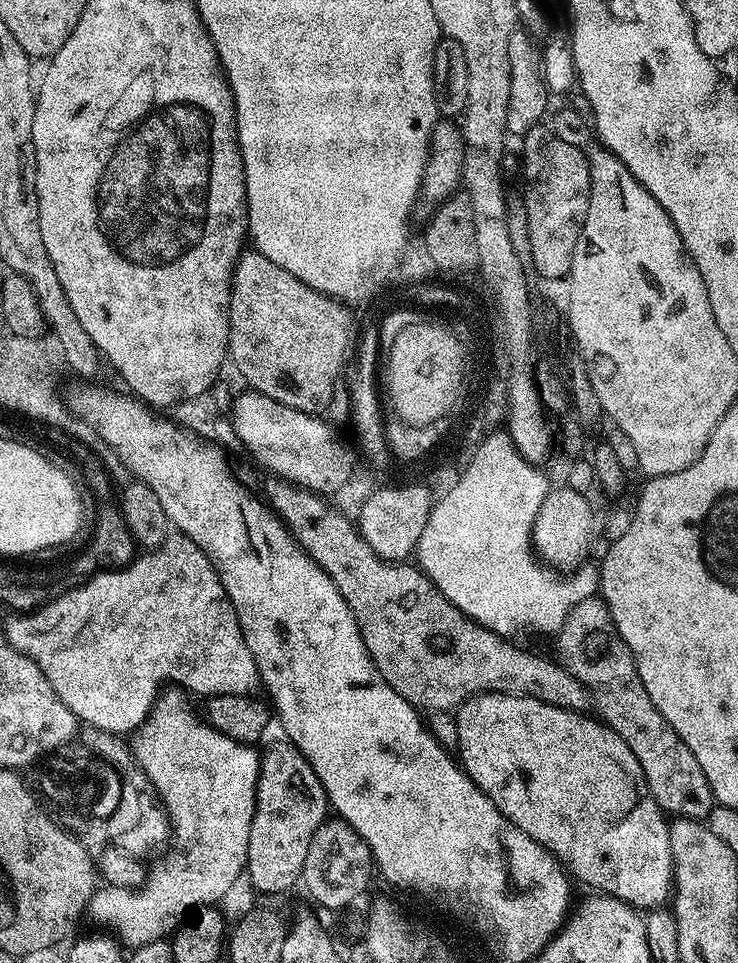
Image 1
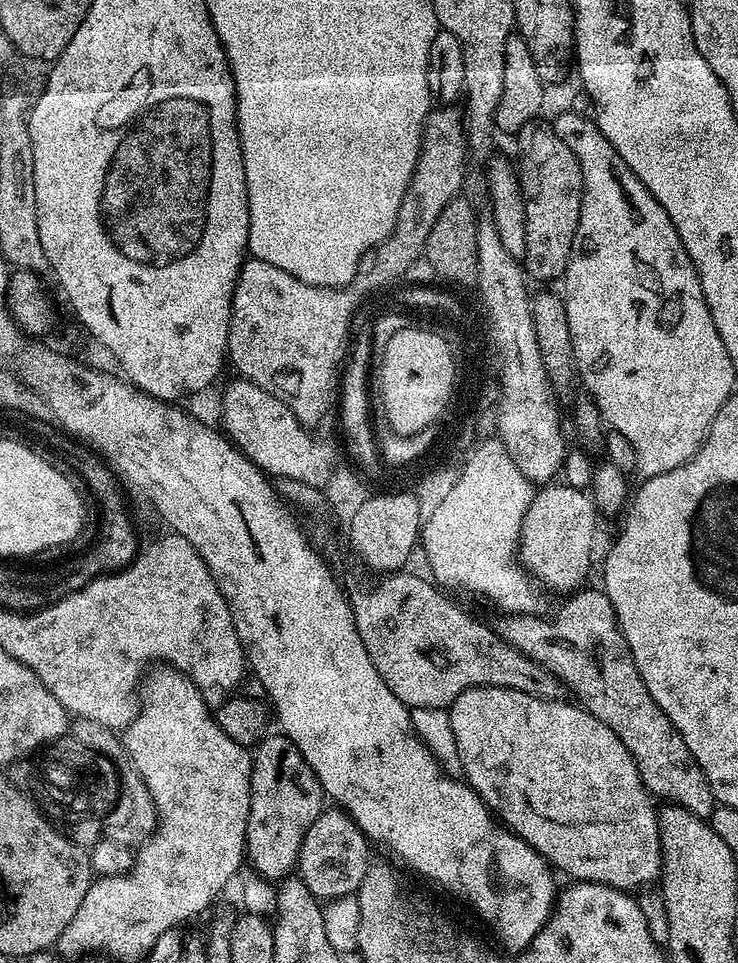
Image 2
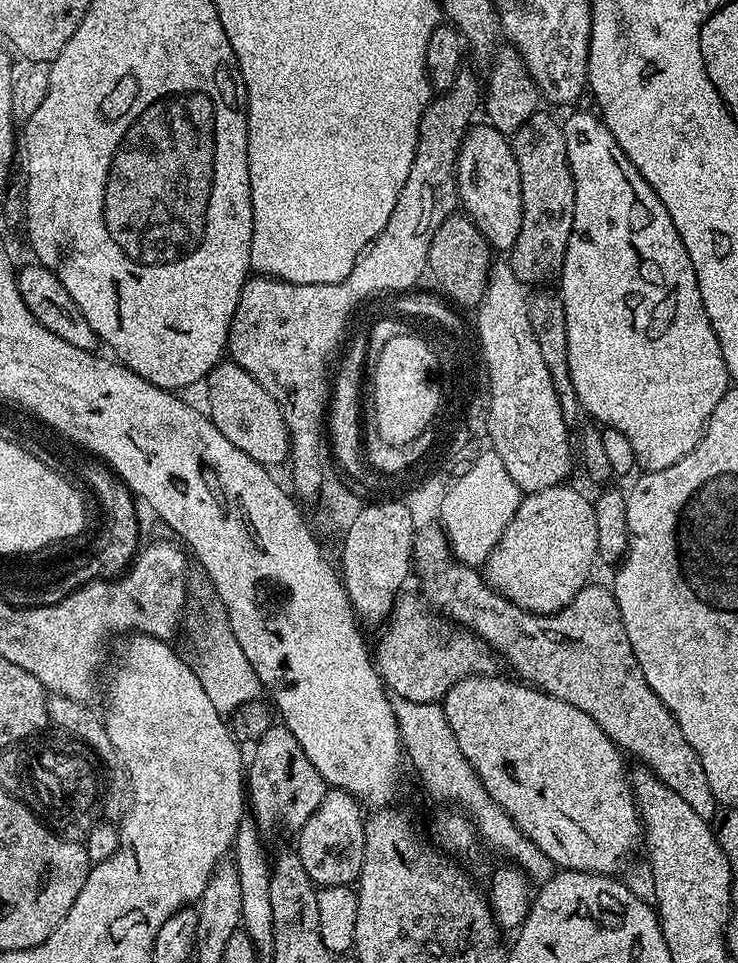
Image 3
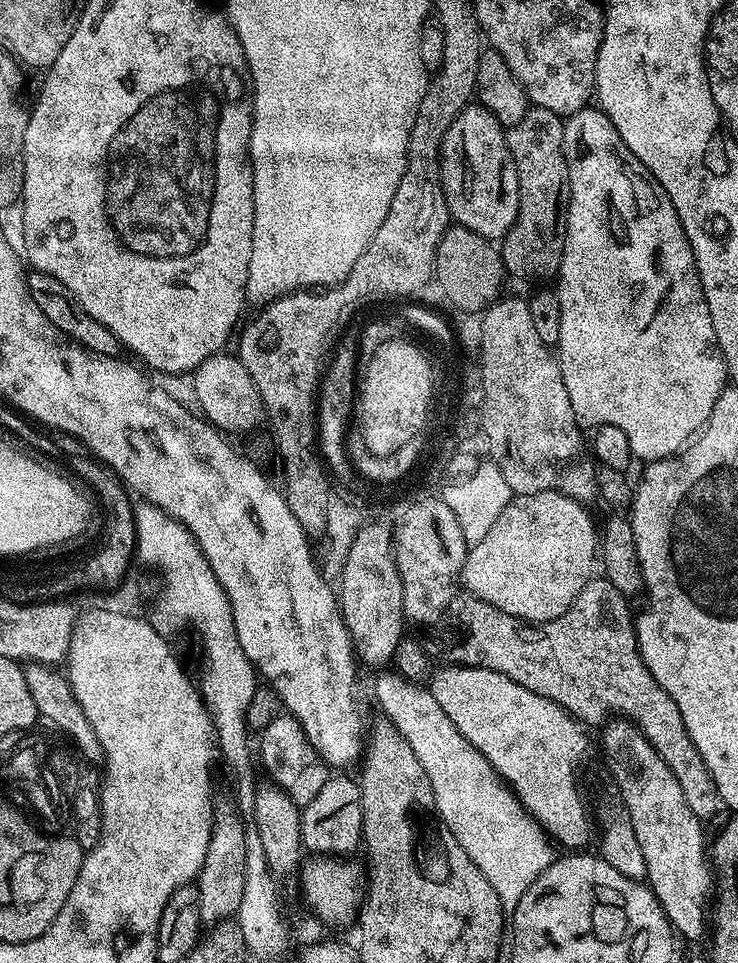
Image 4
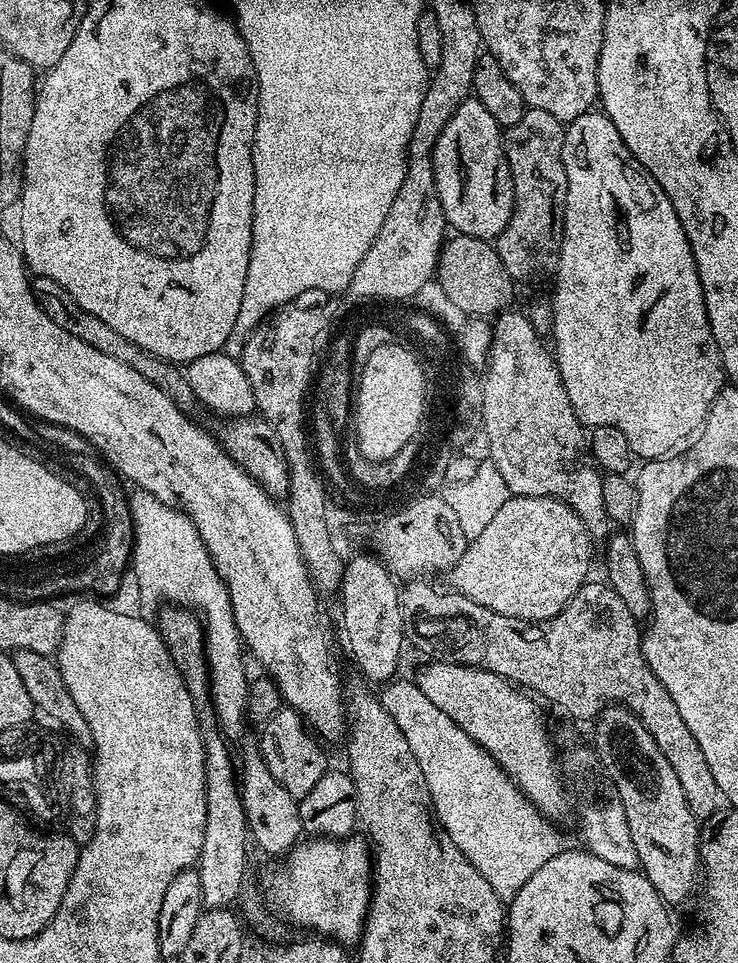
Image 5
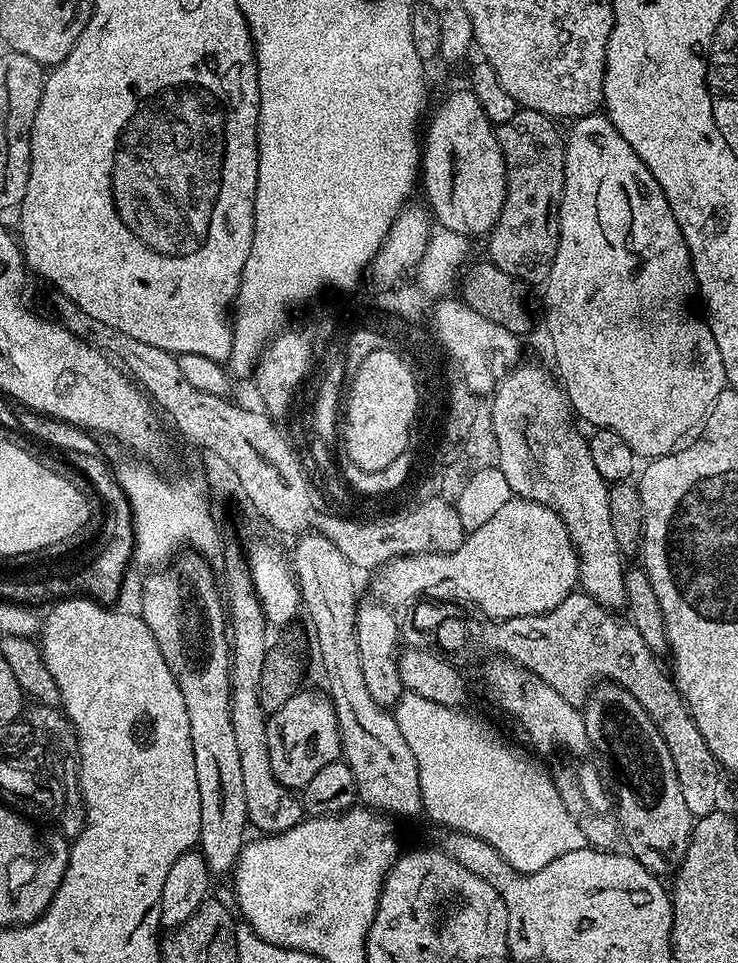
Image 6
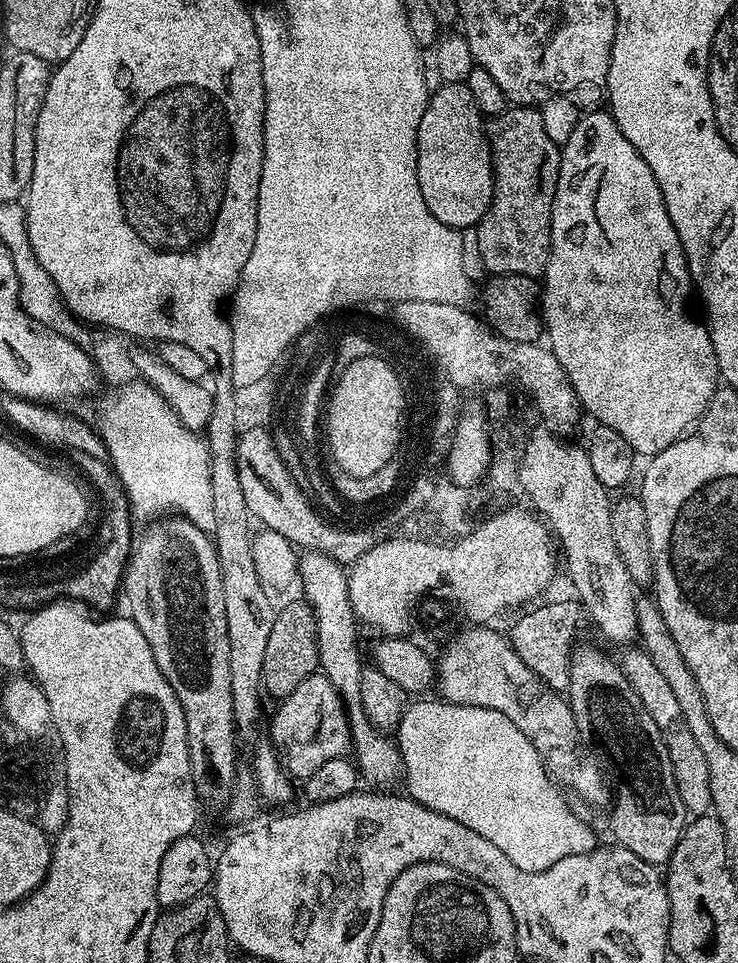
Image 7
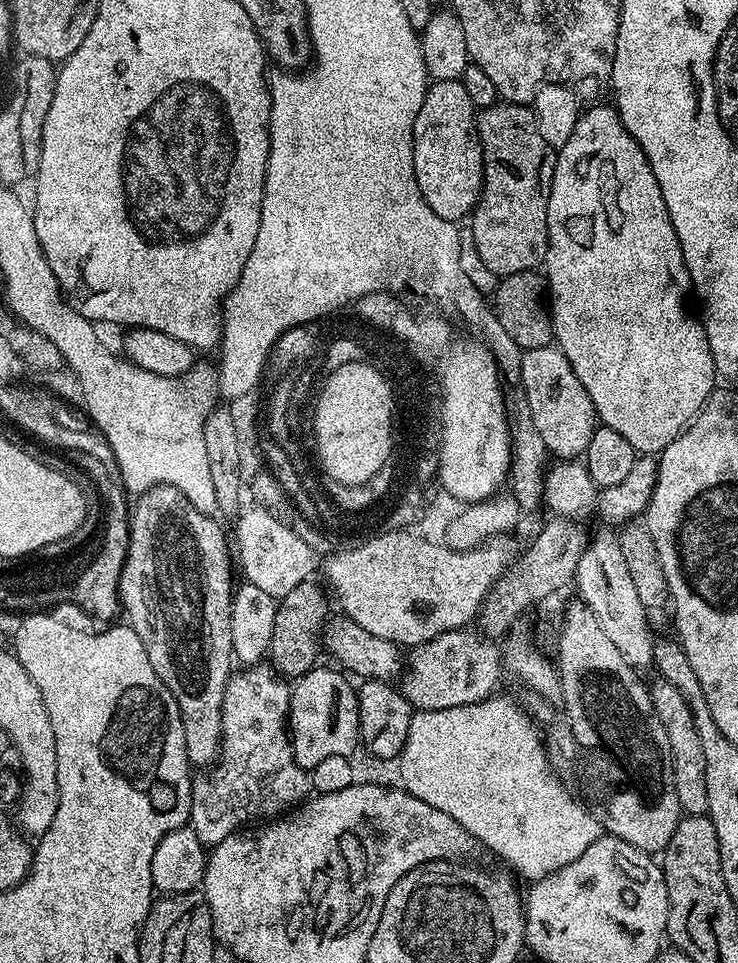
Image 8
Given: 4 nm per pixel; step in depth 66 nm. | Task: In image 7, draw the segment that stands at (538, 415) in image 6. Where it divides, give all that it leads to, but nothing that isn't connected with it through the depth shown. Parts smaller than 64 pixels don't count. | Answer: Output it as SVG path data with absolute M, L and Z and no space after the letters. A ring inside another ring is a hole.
M533 431L526 442L527 455L518 467L520 484L537 509L532 508L554 533L559 547L564 547L568 576L583 611L592 615L593 622L610 639L623 646L631 645L637 639L638 618L634 606L638 592L622 558L618 558L614 534L610 534L613 501L608 500L609 489L594 478L590 458L581 445L579 448L576 444L567 444L569 441L555 432L539 431Z

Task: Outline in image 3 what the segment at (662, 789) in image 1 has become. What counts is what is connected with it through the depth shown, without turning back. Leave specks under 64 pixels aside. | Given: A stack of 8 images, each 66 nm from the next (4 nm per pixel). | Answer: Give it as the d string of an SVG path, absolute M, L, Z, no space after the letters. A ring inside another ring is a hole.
M425 532L420 538L414 568L424 583L423 599L446 614L453 625L482 637L521 681L578 706L582 714L590 714L617 748L629 757L637 756L637 761L679 794L698 818L711 821L717 815L718 801L710 782L706 782L702 758L686 742L672 711L650 690L650 682L634 658L630 638L626 638L626 626L611 587L589 582L555 615L525 612L489 587L475 567L461 564L436 532Z

